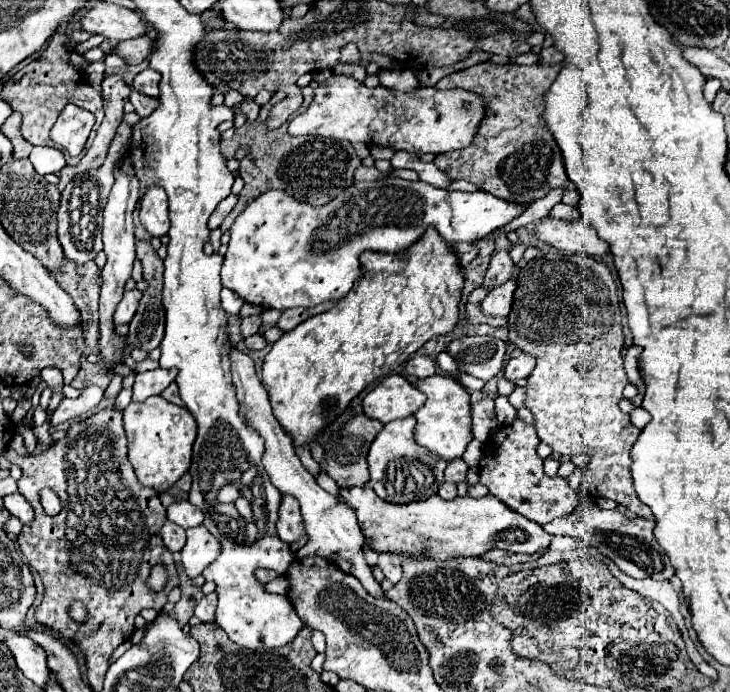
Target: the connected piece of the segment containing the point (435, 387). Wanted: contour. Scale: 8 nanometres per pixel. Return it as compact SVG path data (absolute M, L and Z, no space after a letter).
M439 374L417 380L415 386L427 396L427 402L413 414L417 418L415 440L419 442L419 446L435 452L447 462L461 458L467 444L473 440L473 434L469 430L469 418L471 418L469 392L455 378L439 376Z

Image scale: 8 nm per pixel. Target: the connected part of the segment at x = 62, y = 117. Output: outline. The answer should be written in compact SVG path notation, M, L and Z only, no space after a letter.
M65 106L63 112L59 114L53 130L51 130L51 140L61 144L71 156L77 156L91 132L91 114L87 120L87 112L79 106Z

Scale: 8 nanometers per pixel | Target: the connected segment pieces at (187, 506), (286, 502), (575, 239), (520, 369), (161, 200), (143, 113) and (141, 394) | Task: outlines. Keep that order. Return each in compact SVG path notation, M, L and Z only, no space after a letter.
M183 500L183 502L175 502L167 508L167 520L187 530L187 528L199 526L203 522L203 512L197 506L193 506L191 502Z
M283 494L283 498L281 498L277 534L285 542L295 542L301 536L305 536L305 526L303 526L301 514L299 514L299 502L289 494Z
M545 218L533 228L535 236L549 246L565 252L583 252L591 256L605 256L607 244L581 220L555 220Z
M521 354L507 362L507 366L503 368L503 378L509 382L517 382L521 378L527 378L533 366L535 366L535 358L529 358L529 354Z
M147 186L141 204L139 204L141 224L149 230L151 236L165 236L169 230L169 212L167 212L167 194L161 186Z
M137 90L131 92L131 104L135 106L135 112L141 116L141 118L147 118L157 106L159 106L159 100L157 98L147 98L145 94L139 94Z
M157 368L151 372L139 372L133 384L133 402L145 402L149 396L161 394L177 376L177 370Z

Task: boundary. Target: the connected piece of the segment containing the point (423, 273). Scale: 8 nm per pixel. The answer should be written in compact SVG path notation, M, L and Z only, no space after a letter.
M427 228L425 234L415 242L411 244L407 250L405 250L405 256L399 258L397 254L385 254L385 252L371 252L371 250L365 250L361 254L361 266L363 266L363 274L361 278L355 282L355 286L351 288L351 292L341 298L337 302L337 306L333 306L331 310L323 312L323 314L317 314L317 316L311 316L309 320L301 322L297 328L293 328L291 332L285 332L275 344L273 348L269 350L269 354L265 356L265 362L263 362L263 382L267 386L267 392L269 392L269 402L273 406L273 414L275 418L279 420L279 424L285 428L285 432L293 438L293 444L295 446L309 446L315 436L323 430L325 424L331 424L347 406L349 402L361 392L365 390L371 382L375 382L379 376L385 376L389 372L389 368L395 368L397 362L407 362L409 356L413 352L417 352L425 342L429 342L431 338L437 338L437 336L445 336L449 332L453 332L453 328L457 326L459 322L459 300L461 300L461 292L463 292L463 284L465 284L465 276L461 272L461 264L459 264L459 258L453 250L451 244L443 242L443 238L437 234L435 228Z

